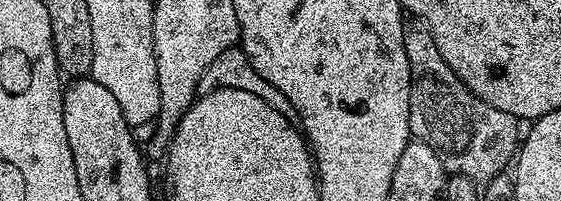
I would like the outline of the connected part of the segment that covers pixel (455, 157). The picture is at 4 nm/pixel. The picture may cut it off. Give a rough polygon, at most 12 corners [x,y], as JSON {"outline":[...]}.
{"outline":[[404,29],[413,140],[483,185],[513,162],[516,118]]}

